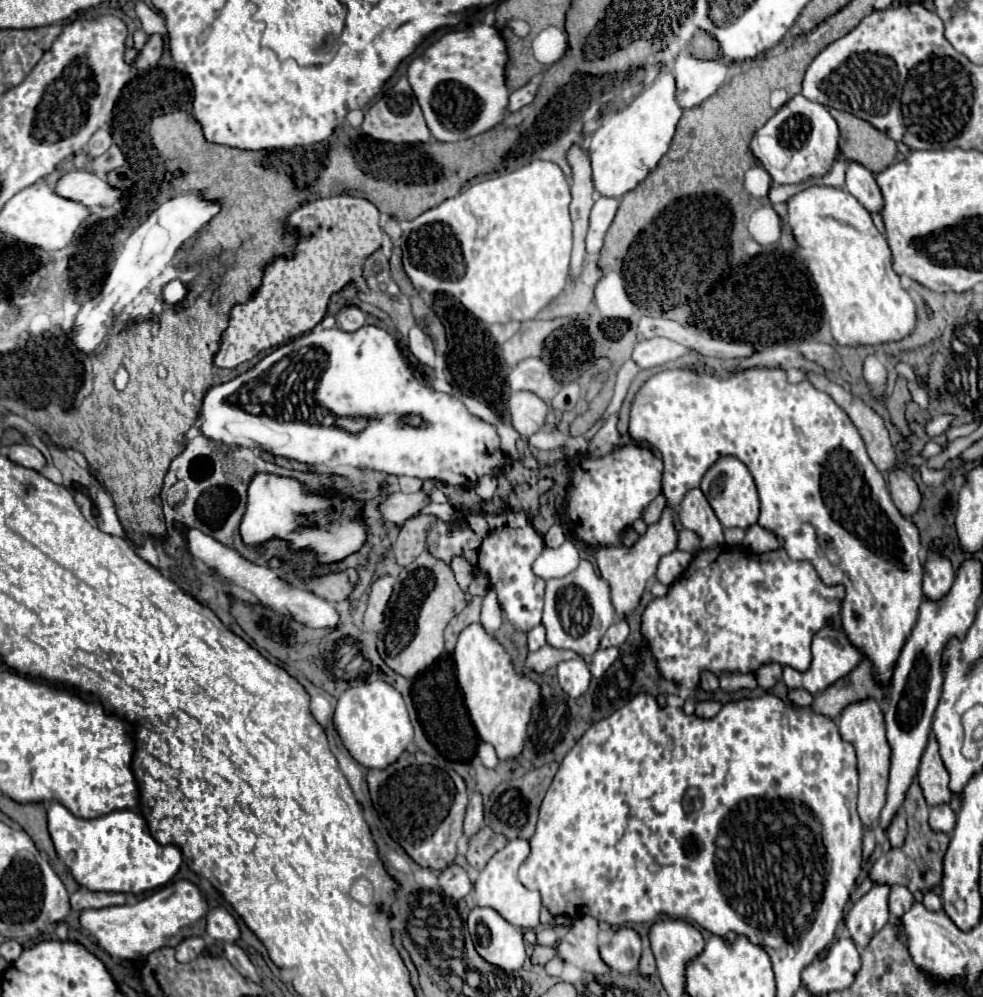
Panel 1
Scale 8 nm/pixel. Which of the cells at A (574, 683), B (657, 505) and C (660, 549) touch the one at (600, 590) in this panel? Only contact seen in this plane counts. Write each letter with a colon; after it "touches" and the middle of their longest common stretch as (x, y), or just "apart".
A: touches (583, 659)
B: apart
C: touches (609, 592)

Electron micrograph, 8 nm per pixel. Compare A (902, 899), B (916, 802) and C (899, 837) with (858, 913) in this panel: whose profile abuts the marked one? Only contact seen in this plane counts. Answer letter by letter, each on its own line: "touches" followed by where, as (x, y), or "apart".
A: touches (888, 902)
B: touches (881, 884)
C: apart

